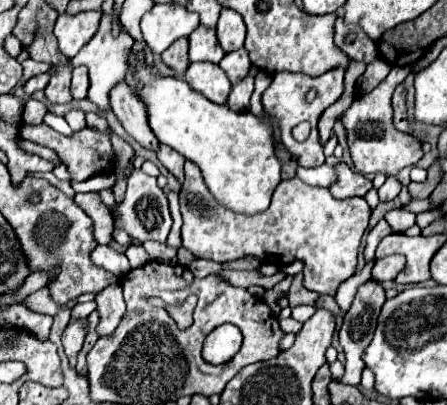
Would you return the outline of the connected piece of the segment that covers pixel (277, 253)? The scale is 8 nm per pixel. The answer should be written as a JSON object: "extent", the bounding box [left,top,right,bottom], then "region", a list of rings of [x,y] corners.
{"extent":[180,162,372,294],"region":[[[186,162],[184,172],[186,180],[180,190],[180,212],[184,220],[182,246],[196,258],[226,262],[248,254],[268,254],[266,262],[272,264],[304,260],[304,286],[320,294],[334,294],[338,284],[354,274],[360,238],[372,212],[366,198],[346,198],[338,202],[328,188],[310,186],[300,178],[290,178],[278,184],[274,202],[266,212],[244,216],[218,206],[194,162]]]}

